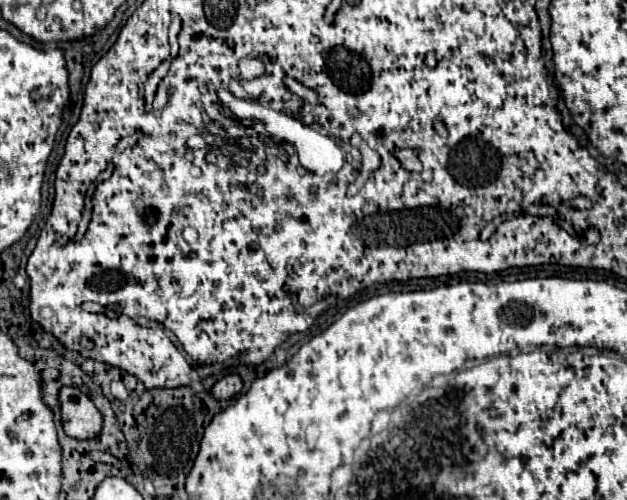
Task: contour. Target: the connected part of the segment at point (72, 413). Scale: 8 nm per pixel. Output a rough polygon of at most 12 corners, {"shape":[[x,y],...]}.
{"shape":[[78,387],[60,389],[62,425],[74,439],[94,439],[102,413]]}

